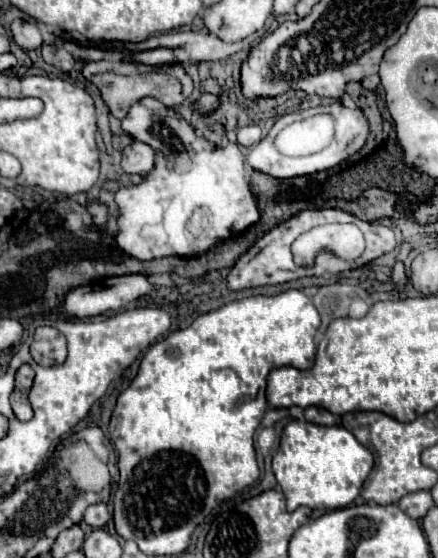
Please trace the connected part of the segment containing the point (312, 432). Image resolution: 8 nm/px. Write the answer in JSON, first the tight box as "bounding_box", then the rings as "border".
{"bounding_box":[273,420,373,510],"border":[[[293,420],[283,428],[279,450],[273,456],[273,472],[285,494],[287,510],[299,506],[335,510],[353,504],[373,468],[373,454],[361,446],[343,426],[319,426]]]}

